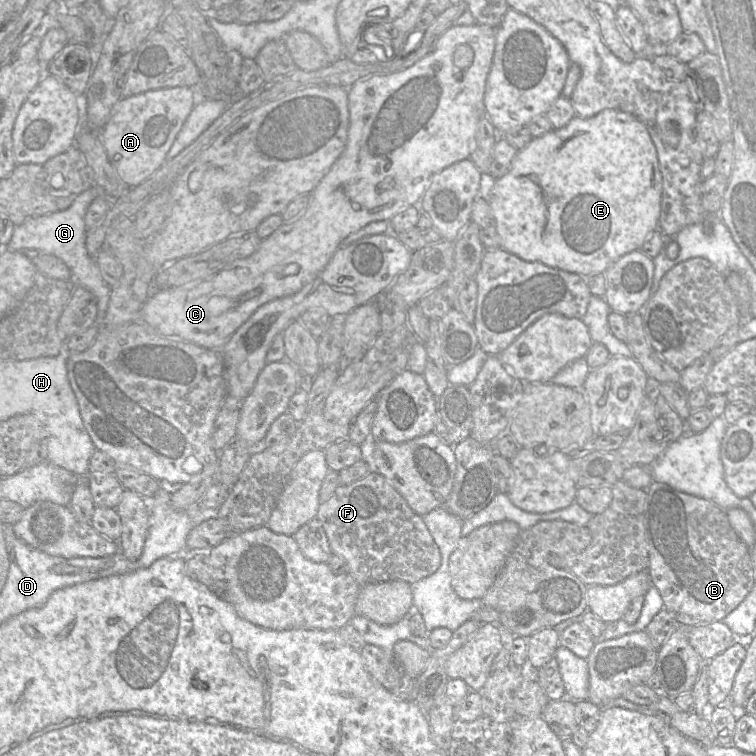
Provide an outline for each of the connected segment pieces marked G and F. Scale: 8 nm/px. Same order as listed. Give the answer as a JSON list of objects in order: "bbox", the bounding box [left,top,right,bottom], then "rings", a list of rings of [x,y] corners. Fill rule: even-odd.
[{"bbox":[6,185,111,324],"rings":[[[93,185],[89,189],[76,195],[72,204],[65,210],[47,215],[28,217],[22,224],[15,225],[12,237],[6,246],[15,251],[37,250],[40,253],[50,254],[61,259],[69,268],[72,279],[88,289],[96,299],[97,324],[103,322],[107,310],[111,288],[102,278],[100,269],[86,249],[85,215],[91,202],[101,193],[98,186]]]},{"bbox":[316,471,441,586],"rings":[[[371,471],[362,479],[351,484],[339,485],[329,499],[320,504],[316,518],[319,519],[326,532],[332,553],[344,558],[347,563],[347,573],[362,586],[369,582],[384,582],[389,580],[403,580],[411,585],[433,574],[440,567],[441,554],[439,548],[424,523],[422,516],[416,514],[402,495],[377,471]]]}]

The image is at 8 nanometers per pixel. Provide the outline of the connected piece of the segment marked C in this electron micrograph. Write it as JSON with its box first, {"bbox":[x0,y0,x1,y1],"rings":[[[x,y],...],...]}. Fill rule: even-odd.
{"bbox":[138,24,496,350],"rings":[[[481,24],[470,26],[454,25],[439,37],[430,54],[420,59],[411,67],[389,75],[375,75],[366,79],[361,79],[348,88],[349,129],[345,149],[332,165],[329,172],[310,193],[310,202],[305,213],[293,222],[284,222],[270,236],[262,239],[259,248],[251,256],[232,263],[214,276],[183,286],[153,290],[143,305],[138,320],[147,324],[163,336],[178,338],[206,349],[221,350],[228,339],[259,307],[272,300],[295,294],[305,285],[310,283],[327,266],[335,252],[340,248],[341,242],[346,237],[362,229],[369,223],[375,221],[389,221],[400,211],[413,206],[425,193],[431,178],[435,174],[456,162],[470,159],[478,123],[481,117],[486,114],[484,93],[487,77],[493,63],[495,46],[496,29]],[[459,45],[467,45],[474,52],[472,65],[464,70],[458,68],[453,62],[454,51]]]}

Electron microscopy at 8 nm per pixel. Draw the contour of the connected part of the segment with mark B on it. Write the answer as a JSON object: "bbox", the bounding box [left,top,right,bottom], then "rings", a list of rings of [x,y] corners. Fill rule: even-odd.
{"bbox":[645,481,754,627],"rings":[[[653,481],[647,488],[645,526],[651,583],[658,589],[664,608],[674,616],[678,625],[691,627],[722,621],[753,588],[754,573],[750,548],[731,527],[726,510],[712,501]]]}

